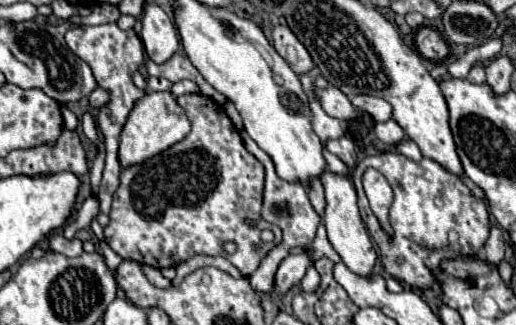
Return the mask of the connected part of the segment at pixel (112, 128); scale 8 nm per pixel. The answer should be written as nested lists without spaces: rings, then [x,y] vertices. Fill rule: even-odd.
[[[102,23],[102,25],[80,25],[80,27],[72,27],[66,31],[66,45],[70,47],[70,51],[74,51],[82,61],[86,61],[98,81],[100,87],[110,91],[110,103],[106,107],[100,109],[96,123],[104,133],[104,145],[106,145],[106,165],[104,165],[104,175],[102,175],[102,183],[100,183],[100,191],[98,191],[98,201],[100,201],[100,211],[102,213],[110,213],[110,205],[112,205],[112,195],[118,189],[118,175],[120,175],[120,161],[118,161],[118,139],[120,139],[120,131],[128,119],[128,113],[132,111],[136,99],[140,99],[144,95],[144,91],[140,91],[138,87],[134,87],[132,83],[132,73],[140,67],[142,59],[144,59],[144,47],[140,37],[134,33],[134,29],[130,31],[122,31],[116,23]]]

